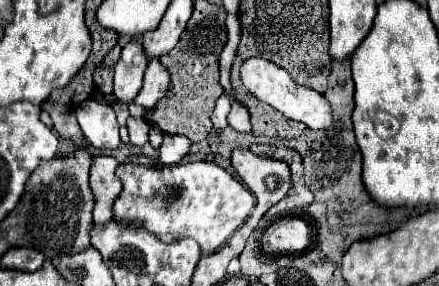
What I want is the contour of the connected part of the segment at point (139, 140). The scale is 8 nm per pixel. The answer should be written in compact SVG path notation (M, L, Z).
M130 116L126 126L133 145L143 146L148 141L149 126L143 119Z

